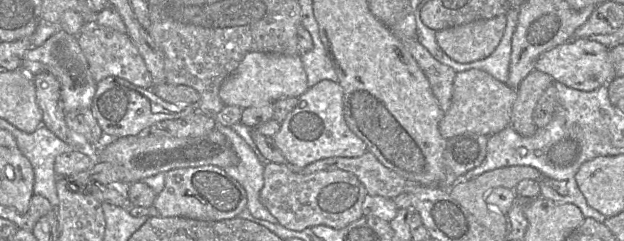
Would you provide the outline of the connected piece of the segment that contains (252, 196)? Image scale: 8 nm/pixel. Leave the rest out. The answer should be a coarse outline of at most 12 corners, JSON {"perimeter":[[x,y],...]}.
{"perimeter":[[230,126],[216,128],[230,141],[239,162],[224,168],[246,190],[258,219],[278,220],[261,203],[264,167]]}

